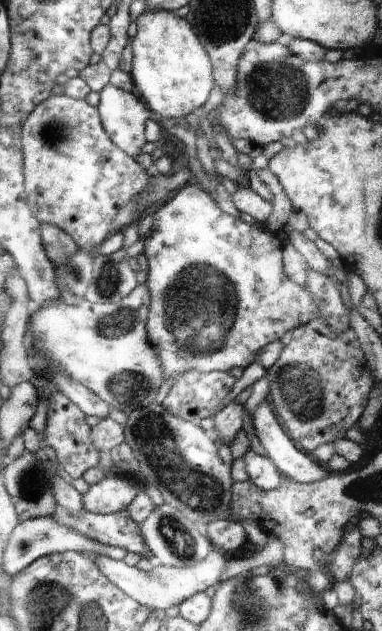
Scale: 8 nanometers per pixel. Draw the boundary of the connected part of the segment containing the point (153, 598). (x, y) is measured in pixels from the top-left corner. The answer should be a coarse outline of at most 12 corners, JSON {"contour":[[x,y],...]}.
{"contour":[[86,553],[139,606],[165,611],[217,586],[233,557],[141,571]]}

